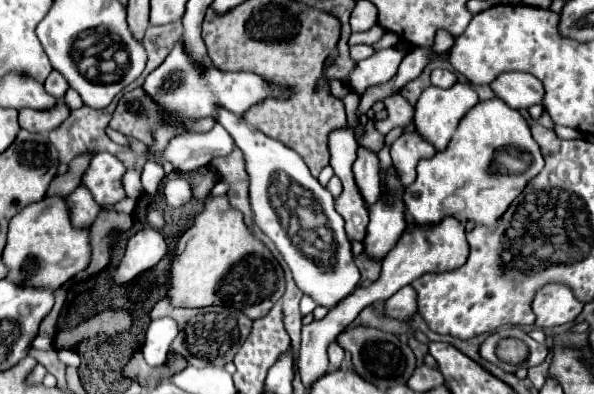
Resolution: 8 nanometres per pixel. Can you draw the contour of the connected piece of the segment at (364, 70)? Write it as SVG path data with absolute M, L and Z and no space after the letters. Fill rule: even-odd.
M396 48L380 50L374 56L360 60L356 64L354 72L350 74L348 86L354 88L358 94L362 94L368 86L388 82L396 74L400 62L402 62L402 54Z

